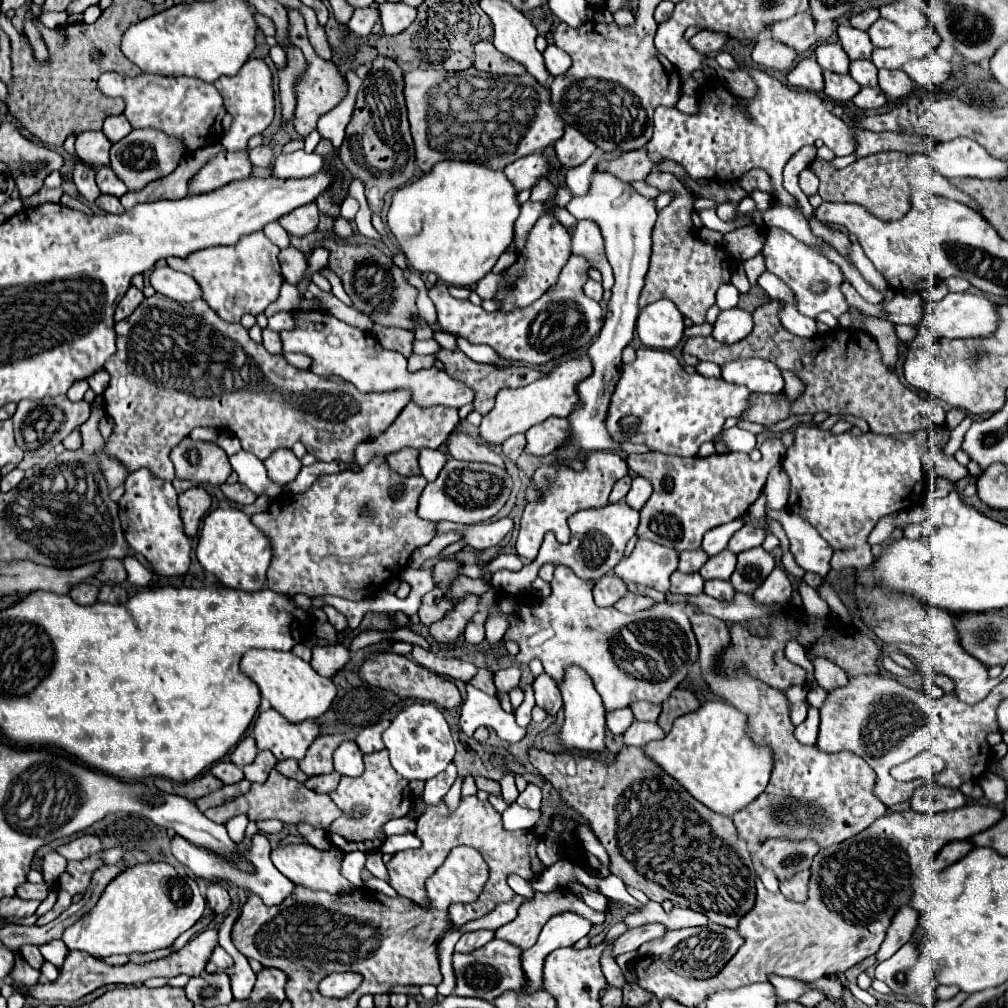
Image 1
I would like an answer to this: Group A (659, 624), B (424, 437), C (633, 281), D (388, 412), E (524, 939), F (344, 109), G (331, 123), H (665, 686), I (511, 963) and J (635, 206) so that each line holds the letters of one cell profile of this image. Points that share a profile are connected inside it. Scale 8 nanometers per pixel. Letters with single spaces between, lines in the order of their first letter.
A H
B
C J
D
E
F G
I

